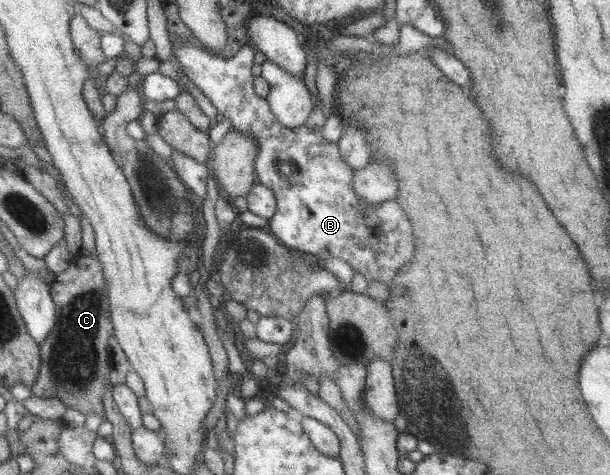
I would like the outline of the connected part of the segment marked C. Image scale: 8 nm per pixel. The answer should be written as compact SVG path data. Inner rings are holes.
M82 253L73 258L68 269L58 274L49 285L56 303L56 320L51 333L40 344L41 369L31 386L32 394L44 400L60 398L66 407L86 416L96 413L106 421L103 396L111 384L109 346L115 328L111 319L107 280L98 255Z

